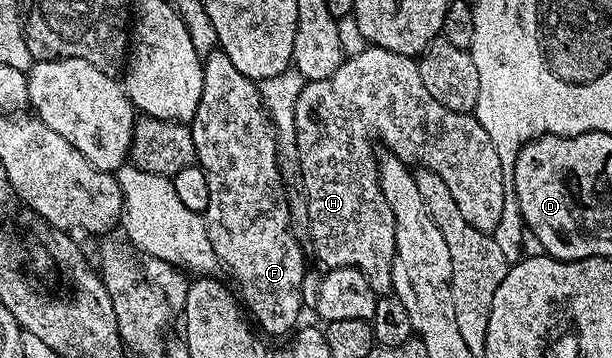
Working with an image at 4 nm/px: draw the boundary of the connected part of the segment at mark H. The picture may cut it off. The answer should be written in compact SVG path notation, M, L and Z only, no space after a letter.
M369 45L361 53L346 56L343 64L329 77L304 82L295 106L295 148L299 154L297 175L303 178L304 193L302 192L302 194L305 196L307 205L305 226L311 230L311 247L315 250L316 257L324 263L324 268L356 267L366 275L368 281L376 288L390 288L391 262L395 256L395 218L379 188L377 159L373 151L371 155L371 134L383 135L382 146L386 150L393 152L404 163L427 167L433 173L437 173L437 177L441 177L441 181L445 181L445 185L449 185L449 193L453 193L453 201L457 201L457 209L461 209L461 217L465 217L465 221L469 221L469 225L473 225L473 229L488 233L494 232L497 221L501 221L503 202L509 198L509 187L505 182L505 168L501 165L501 159L497 157L497 149L493 149L493 141L489 141L489 133L485 133L485 129L481 129L481 125L475 119L474 114L445 109L445 105L441 105L441 101L433 101L433 96L429 94L429 89L425 89L425 85L421 85L419 68L412 56L393 53L389 49L381 49L380 47Z

